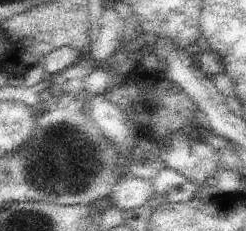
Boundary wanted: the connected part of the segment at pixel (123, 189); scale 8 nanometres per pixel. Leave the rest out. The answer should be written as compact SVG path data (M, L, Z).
M129 174L115 184L109 197L121 210L141 208L153 198L153 183L151 180Z

